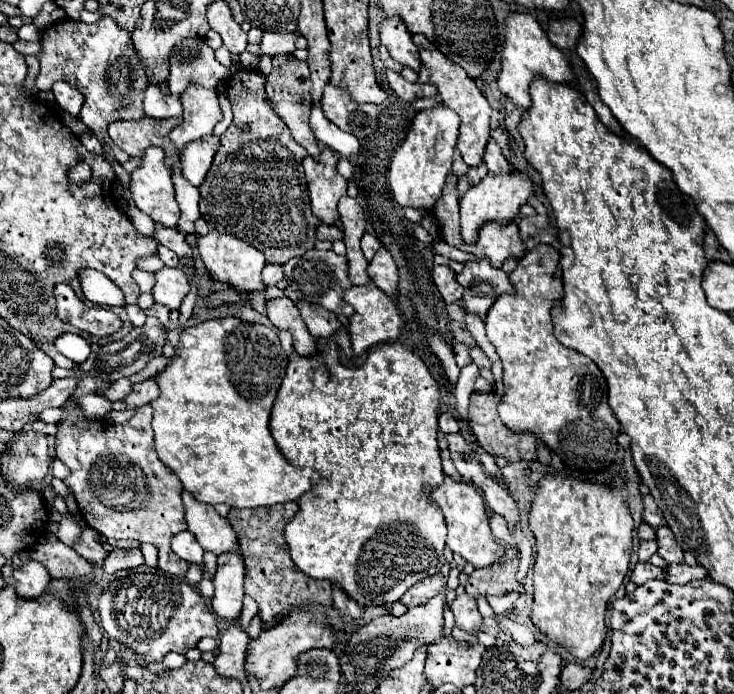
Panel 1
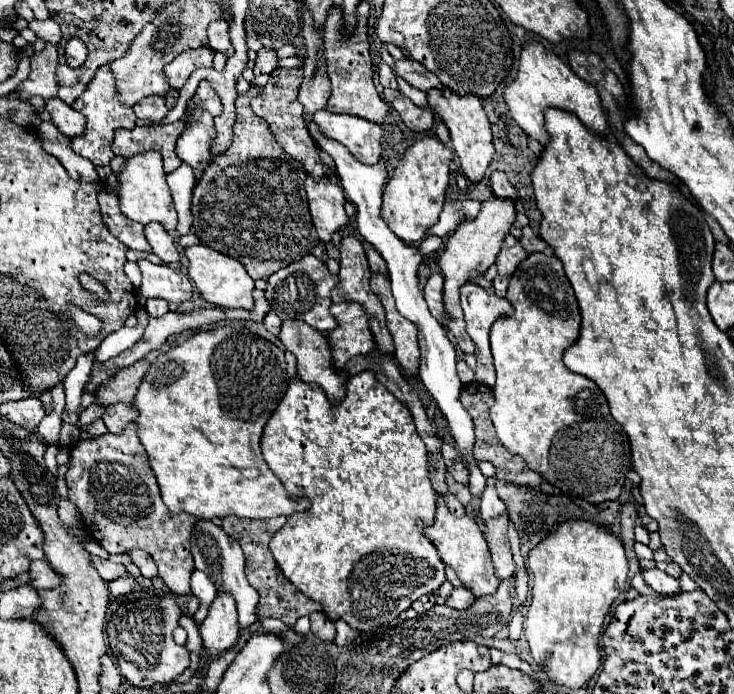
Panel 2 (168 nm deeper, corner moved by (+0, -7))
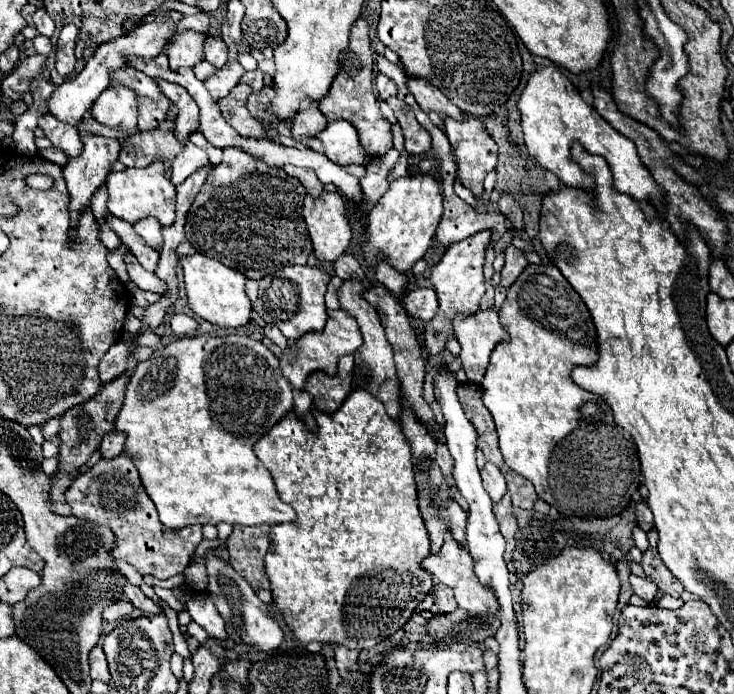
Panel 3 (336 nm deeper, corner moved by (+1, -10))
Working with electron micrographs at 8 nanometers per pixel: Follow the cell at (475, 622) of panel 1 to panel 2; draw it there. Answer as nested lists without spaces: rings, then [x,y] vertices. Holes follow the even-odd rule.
[[[458,587],[458,589],[454,589],[452,591],[452,595],[448,597],[448,601],[446,601],[446,605],[448,607],[454,607],[454,609],[468,609],[472,603],[474,603],[474,595],[470,595],[470,591],[466,589],[466,587]]]

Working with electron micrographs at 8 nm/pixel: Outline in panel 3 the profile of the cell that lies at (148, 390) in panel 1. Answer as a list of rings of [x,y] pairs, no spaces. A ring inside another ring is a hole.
[[[113,430],[111,434],[107,434],[99,446],[99,452],[101,452],[101,458],[117,458],[117,454],[123,452],[123,446],[125,446],[125,434]]]

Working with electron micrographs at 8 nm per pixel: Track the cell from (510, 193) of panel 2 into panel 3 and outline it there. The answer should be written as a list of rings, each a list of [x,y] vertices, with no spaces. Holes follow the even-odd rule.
[[[503,194],[501,200],[499,200],[499,210],[507,216],[507,220],[511,222],[511,226],[515,230],[521,230],[523,228],[523,212],[519,208],[519,204],[509,196],[509,194]]]

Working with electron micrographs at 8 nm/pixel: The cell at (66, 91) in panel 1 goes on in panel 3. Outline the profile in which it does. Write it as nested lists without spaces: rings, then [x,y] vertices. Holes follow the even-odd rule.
[[[45,114],[39,118],[39,128],[45,132],[45,136],[51,140],[51,144],[57,150],[61,150],[67,158],[77,158],[81,154],[83,142],[81,142],[75,126],[69,126],[65,122],[59,122],[51,114]]]

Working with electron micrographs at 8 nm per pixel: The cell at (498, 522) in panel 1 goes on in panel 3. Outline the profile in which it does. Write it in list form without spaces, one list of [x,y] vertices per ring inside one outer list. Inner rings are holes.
[[[487,462],[485,468],[481,470],[481,478],[483,478],[483,488],[487,490],[487,494],[491,496],[491,500],[493,500],[493,502],[499,502],[501,496],[507,492],[505,478],[503,478],[501,470],[499,470],[495,464]]]

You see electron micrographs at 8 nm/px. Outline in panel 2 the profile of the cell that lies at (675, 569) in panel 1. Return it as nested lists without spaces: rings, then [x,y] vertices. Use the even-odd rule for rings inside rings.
[[[644,569],[642,575],[644,575],[644,581],[646,581],[656,593],[660,593],[660,595],[674,595],[674,593],[680,591],[680,581],[674,579],[674,577],[670,577],[670,575],[666,575],[666,573],[660,571],[660,569],[648,569],[648,571]]]

